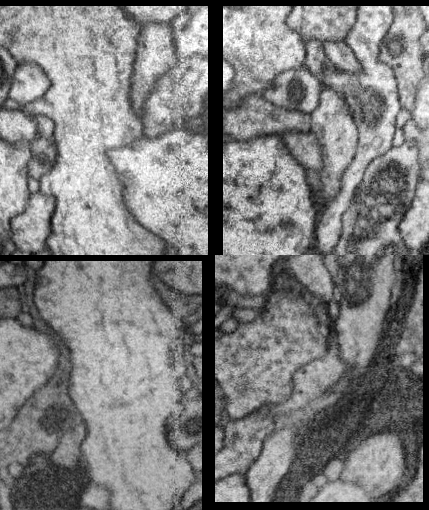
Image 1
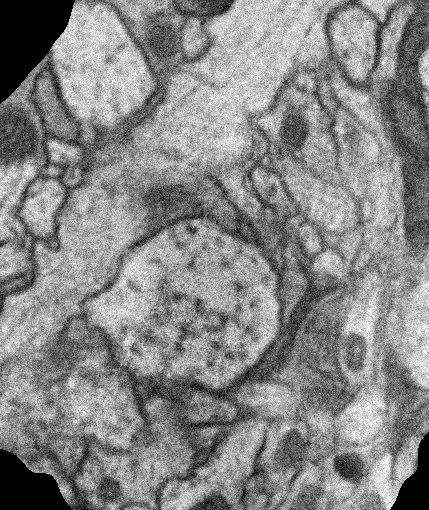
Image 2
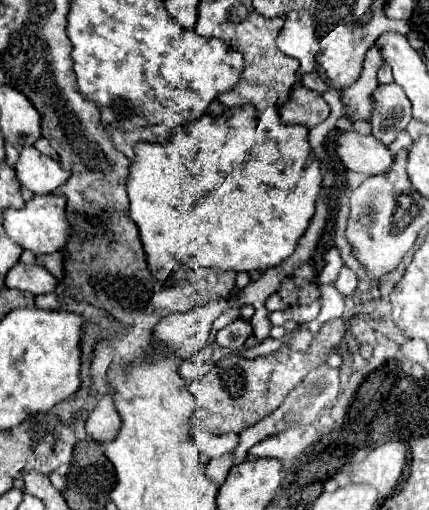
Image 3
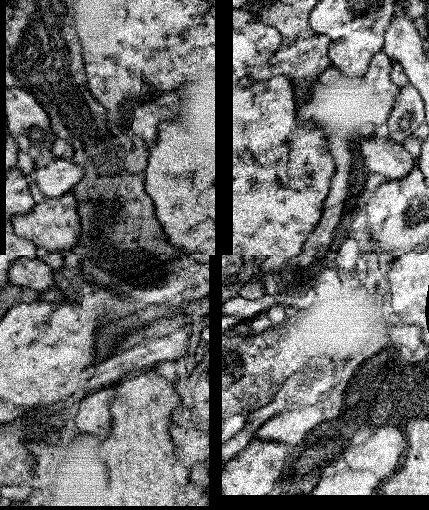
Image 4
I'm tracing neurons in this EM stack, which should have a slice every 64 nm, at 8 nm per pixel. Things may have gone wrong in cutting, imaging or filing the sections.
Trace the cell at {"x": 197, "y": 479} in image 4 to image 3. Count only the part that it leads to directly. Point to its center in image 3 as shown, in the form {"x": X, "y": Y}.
{"x": 218, "y": 469}

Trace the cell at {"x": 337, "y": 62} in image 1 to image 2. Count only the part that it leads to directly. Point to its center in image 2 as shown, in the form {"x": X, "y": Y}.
{"x": 258, "y": 482}

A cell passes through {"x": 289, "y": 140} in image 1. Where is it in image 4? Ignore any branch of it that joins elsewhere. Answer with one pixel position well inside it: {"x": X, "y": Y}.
{"x": 387, "y": 158}

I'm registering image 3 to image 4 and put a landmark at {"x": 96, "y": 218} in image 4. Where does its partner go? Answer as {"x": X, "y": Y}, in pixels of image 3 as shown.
{"x": 84, "y": 218}

